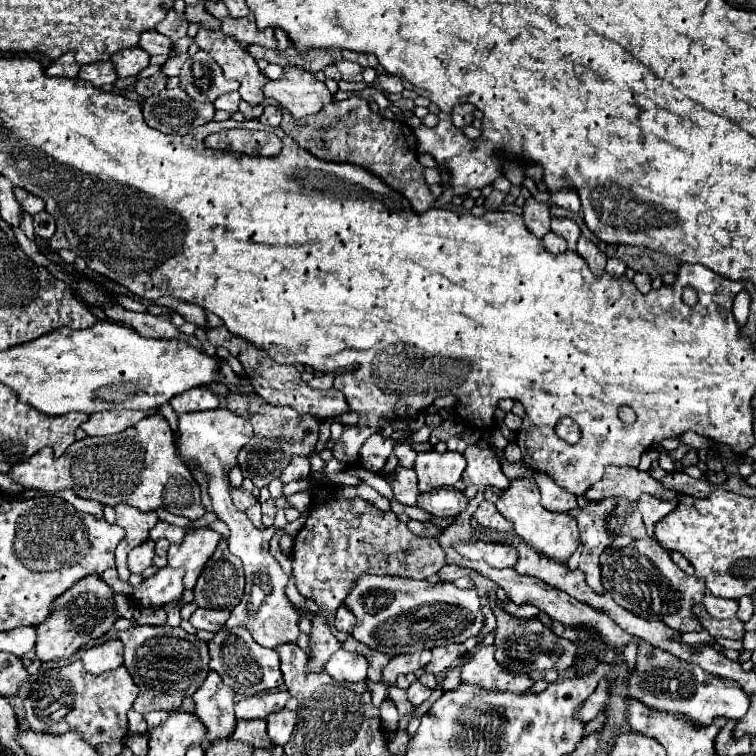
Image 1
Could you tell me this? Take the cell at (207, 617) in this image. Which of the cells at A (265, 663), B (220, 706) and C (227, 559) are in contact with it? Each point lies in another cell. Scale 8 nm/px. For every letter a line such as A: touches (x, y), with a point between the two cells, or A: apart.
A: touches (219, 628)
B: apart
C: touches (215, 609)

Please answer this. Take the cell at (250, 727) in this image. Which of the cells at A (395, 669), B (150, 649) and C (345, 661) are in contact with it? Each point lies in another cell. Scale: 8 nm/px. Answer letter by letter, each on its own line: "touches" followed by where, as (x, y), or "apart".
A: apart
B: apart
C: apart

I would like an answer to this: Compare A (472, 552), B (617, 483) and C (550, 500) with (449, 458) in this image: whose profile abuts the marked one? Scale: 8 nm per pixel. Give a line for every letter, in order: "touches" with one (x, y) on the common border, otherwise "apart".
A: apart
B: apart
C: apart

